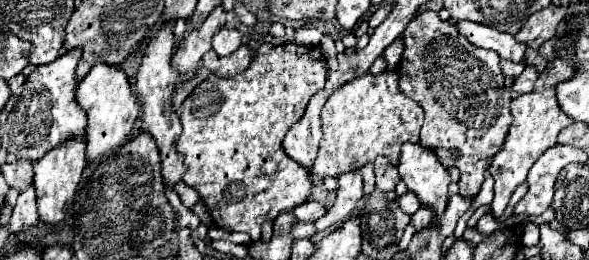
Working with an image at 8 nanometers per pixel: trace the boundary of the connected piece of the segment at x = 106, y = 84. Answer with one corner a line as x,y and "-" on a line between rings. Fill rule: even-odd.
99,59
89,75
77,85
75,99
89,119
85,133
87,161
117,153
129,141
129,131
133,129
133,123
139,115
139,99
135,97
135,93
131,93
127,75
119,67
109,67

